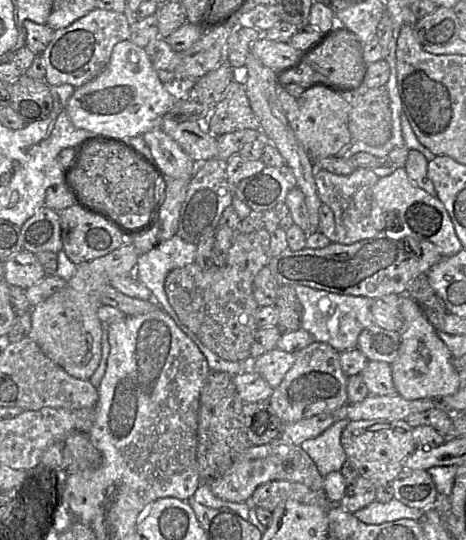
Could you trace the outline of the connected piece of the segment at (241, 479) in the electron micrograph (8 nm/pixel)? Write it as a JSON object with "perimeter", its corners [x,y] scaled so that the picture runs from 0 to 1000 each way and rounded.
{"perimeter":[[[599,813],[571,824],[530,830],[483,878],[446,894],[448,904],[464,920],[476,926],[506,931],[530,930],[543,911],[567,896],[567,881],[586,859],[592,867],[582,878],[584,887],[648,894],[704,928],[695,911],[695,881],[687,878],[674,854],[644,826]]]}

